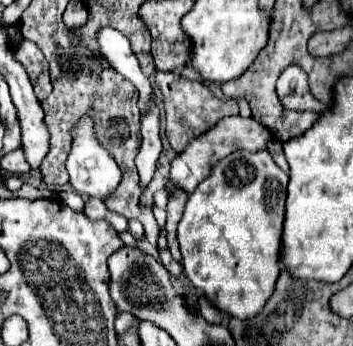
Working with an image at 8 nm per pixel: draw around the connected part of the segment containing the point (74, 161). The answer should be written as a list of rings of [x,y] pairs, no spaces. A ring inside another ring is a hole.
[[[83,114],[79,118],[79,122],[71,128],[71,150],[67,156],[67,170],[71,176],[71,180],[69,180],[71,186],[85,196],[105,198],[121,182],[121,170],[119,170],[115,158],[109,154],[109,150],[99,142],[95,122],[89,114]]]

